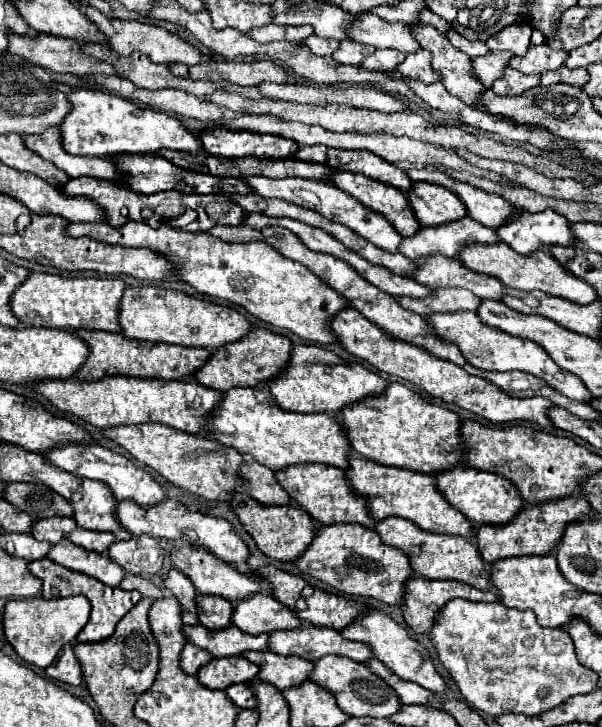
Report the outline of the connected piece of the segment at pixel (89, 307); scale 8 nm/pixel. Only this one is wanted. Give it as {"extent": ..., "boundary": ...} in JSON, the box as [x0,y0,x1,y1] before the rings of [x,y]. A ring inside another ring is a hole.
{"extent":[11,273,125,333],"boundary":[[[31,273],[11,297],[11,309],[25,327],[57,329],[103,329],[121,333],[119,301],[125,291],[123,279],[63,277],[51,273]]]}

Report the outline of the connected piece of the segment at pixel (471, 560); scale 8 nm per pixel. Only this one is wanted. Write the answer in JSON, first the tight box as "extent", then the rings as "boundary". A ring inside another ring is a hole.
{"extent":[375,517,491,589],"boundary":[[[389,517],[379,523],[375,523],[375,531],[381,535],[383,543],[401,549],[409,561],[415,573],[427,577],[427,579],[453,579],[461,583],[469,583],[475,589],[489,589],[489,571],[491,565],[481,561],[479,547],[473,539],[463,537],[451,537],[451,535],[435,535],[419,529],[415,523],[401,519],[401,517]]]}

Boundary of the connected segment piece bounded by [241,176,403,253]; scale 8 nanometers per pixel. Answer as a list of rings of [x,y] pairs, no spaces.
[[[241,176],[241,179],[247,181],[247,185],[253,187],[255,193],[259,193],[261,197],[285,199],[289,203],[313,209],[313,211],[321,213],[323,217],[327,217],[331,221],[347,225],[349,229],[359,233],[363,239],[371,241],[373,245],[379,245],[379,249],[387,249],[389,253],[399,251],[399,243],[403,241],[403,237],[399,237],[399,233],[395,233],[395,229],[391,229],[391,223],[381,213],[367,209],[365,205],[355,201],[351,195],[345,195],[335,185],[329,185],[329,183],[323,183],[323,181],[303,181],[303,179],[297,179],[297,177],[287,177],[287,179],[279,179],[279,181],[263,176]]]

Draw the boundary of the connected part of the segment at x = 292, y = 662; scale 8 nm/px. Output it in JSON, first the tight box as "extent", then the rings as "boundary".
{"extent":[243,651,313,689],"boundary":[[[249,651],[243,653],[251,663],[259,665],[257,677],[265,683],[275,685],[277,689],[291,689],[299,687],[303,681],[309,679],[313,663],[301,657],[285,657],[271,651]]]}

